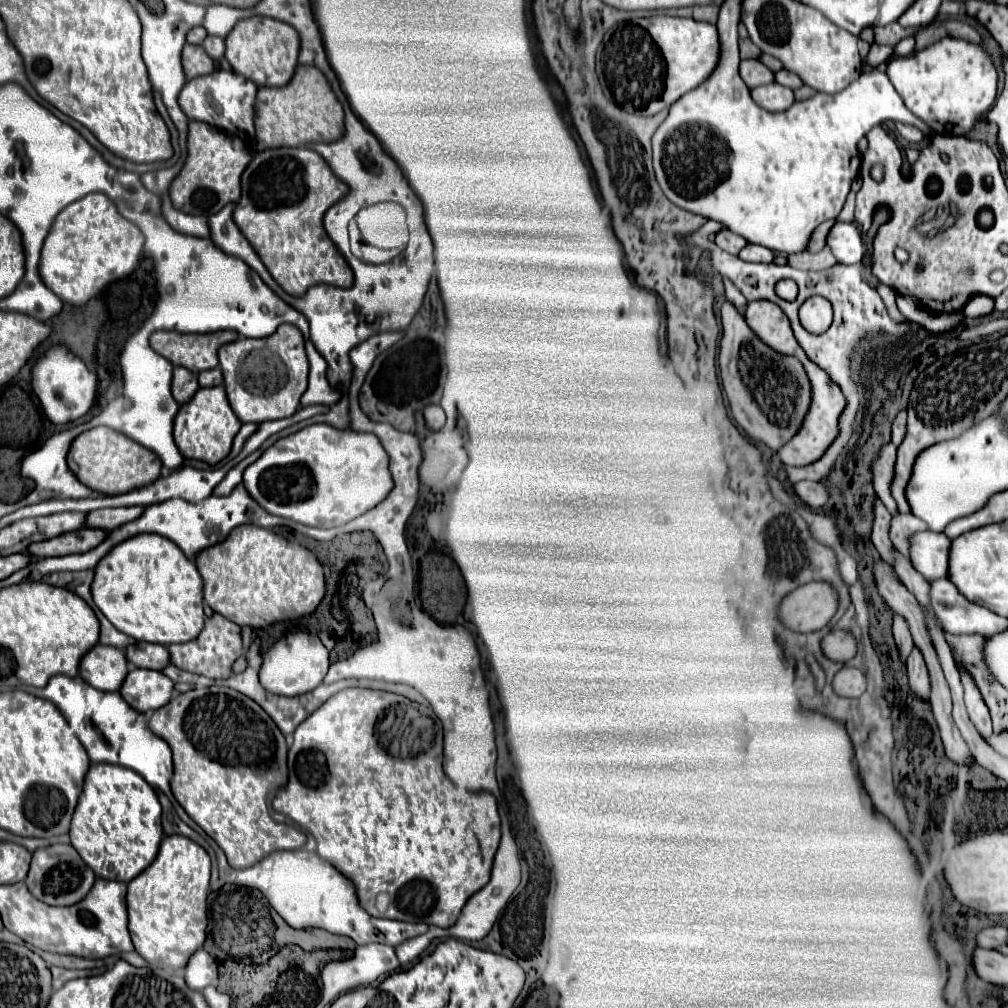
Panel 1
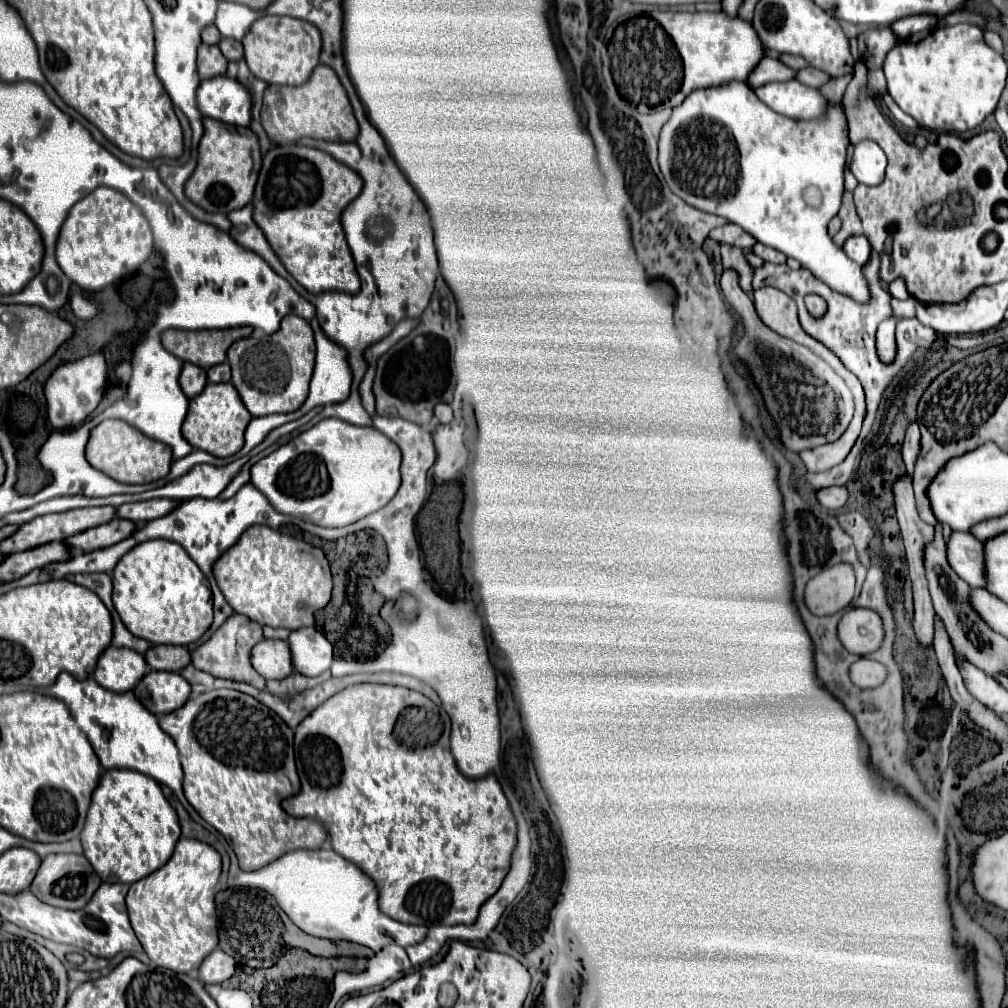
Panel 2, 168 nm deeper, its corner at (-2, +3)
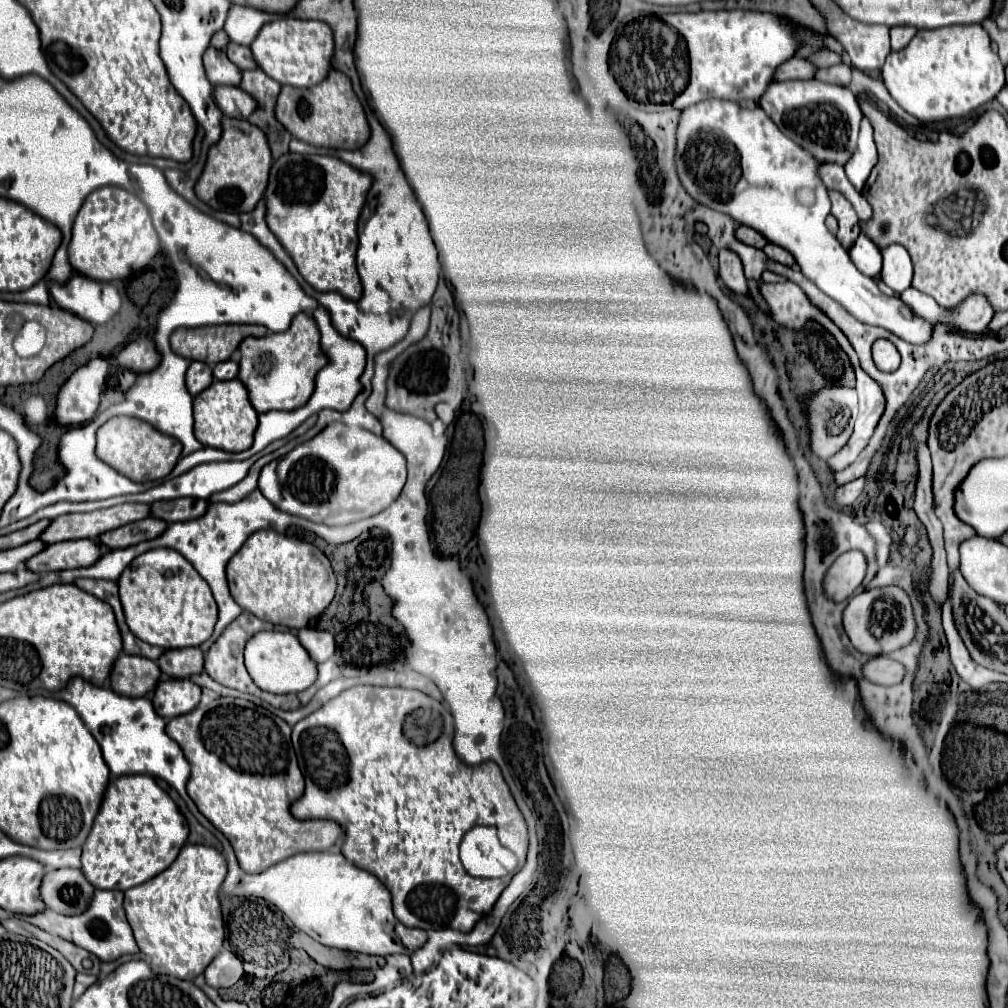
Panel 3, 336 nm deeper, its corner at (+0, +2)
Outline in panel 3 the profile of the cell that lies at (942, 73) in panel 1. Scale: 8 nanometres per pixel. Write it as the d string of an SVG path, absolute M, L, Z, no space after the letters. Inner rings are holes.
M982 25L920 29L902 51L888 55L882 73L894 101L922 123L966 119L996 99L1006 85L1004 65L990 49L990 37Z

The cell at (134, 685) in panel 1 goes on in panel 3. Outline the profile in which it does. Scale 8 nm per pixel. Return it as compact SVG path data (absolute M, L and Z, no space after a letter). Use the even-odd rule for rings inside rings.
M190 679L158 681L152 703L160 717L172 719L192 711L200 701L200 687Z

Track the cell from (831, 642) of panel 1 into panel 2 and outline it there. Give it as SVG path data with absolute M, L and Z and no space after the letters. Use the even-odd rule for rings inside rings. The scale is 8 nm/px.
M852 606L844 612L838 624L838 636L844 648L856 656L872 654L880 648L880 634L884 640L884 622L882 616L870 608ZM882 624L882 632L880 632Z

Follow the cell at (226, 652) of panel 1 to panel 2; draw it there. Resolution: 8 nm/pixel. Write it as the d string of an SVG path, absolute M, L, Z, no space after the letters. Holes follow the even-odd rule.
M232 614L214 634L208 642L204 642L202 646L198 646L192 652L192 666L196 666L198 670L204 670L212 676L218 678L228 678L228 680L236 680L236 682L246 682L252 684L254 688L264 690L266 688L266 680L256 674L256 670L250 664L250 650L262 640L262 626L258 622L252 622L250 618L242 616L242 614Z

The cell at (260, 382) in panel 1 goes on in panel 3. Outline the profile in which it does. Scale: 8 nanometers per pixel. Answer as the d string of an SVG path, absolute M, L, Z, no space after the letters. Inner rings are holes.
M298 313L292 319L290 327L282 333L268 333L266 337L246 337L240 343L238 351L238 379L246 385L250 403L258 413L266 413L272 409L292 411L302 407L314 391L316 373L322 365L326 365L326 357L320 349L320 333L316 321L306 313Z

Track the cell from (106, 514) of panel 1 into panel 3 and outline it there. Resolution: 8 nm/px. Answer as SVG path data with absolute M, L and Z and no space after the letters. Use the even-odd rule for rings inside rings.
M170 499L170 501L156 501L150 505L150 515L162 519L166 523L196 519L206 511L208 501L204 499Z

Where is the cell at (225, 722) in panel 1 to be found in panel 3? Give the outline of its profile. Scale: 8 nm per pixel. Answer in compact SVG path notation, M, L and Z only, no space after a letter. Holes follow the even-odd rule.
M220 697L210 705L198 705L194 711L170 719L166 725L166 733L178 741L190 763L190 779L186 785L190 799L198 811L228 837L246 873L262 873L270 865L300 851L328 851L328 847L342 837L342 829L334 821L298 821L290 815L290 805L304 791L304 777L290 743L290 731L290 725L268 709L234 697Z

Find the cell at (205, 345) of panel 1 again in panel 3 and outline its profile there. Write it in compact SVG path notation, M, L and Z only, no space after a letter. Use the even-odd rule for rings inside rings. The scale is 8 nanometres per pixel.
M210 325L198 329L176 329L170 335L172 351L190 359L216 365L230 359L246 337L266 335L266 327L258 325Z

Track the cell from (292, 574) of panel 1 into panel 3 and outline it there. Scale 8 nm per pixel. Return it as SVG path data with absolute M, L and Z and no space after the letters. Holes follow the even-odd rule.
M262 529L252 533L244 547L226 565L232 599L248 613L274 625L302 629L334 599L336 577L328 557L312 543Z

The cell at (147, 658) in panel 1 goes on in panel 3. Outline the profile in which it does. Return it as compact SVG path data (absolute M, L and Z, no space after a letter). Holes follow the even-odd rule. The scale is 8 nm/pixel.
M194 647L194 649L168 649L162 653L162 657L156 663L164 675L174 677L174 679L182 679L182 677L190 677L194 673L200 673L204 657L198 647Z

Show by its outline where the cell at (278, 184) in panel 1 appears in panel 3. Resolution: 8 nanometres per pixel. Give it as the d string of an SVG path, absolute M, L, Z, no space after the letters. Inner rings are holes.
M286 153L272 163L264 191L266 223L292 257L304 281L316 291L338 291L352 301L362 297L356 271L356 221L370 185L372 177L368 173L356 171L348 163L328 155Z

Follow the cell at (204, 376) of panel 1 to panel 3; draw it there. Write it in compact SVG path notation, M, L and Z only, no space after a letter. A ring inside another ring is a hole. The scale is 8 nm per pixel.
M222 361L218 365L214 365L214 377L224 381L224 379L234 379L238 375L238 363L236 361Z

